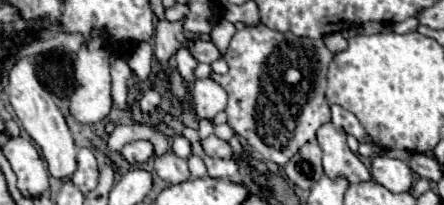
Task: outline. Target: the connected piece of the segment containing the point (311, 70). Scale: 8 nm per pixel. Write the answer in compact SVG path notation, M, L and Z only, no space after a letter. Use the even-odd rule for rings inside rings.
M264 24L252 28L246 26L238 30L230 46L224 54L230 70L228 74L214 78L228 92L228 126L248 144L252 152L258 156L284 166L306 142L316 142L316 130L330 120L330 106L326 98L326 72L332 60L332 52L326 48L324 40L298 38L294 34L282 34L278 30L270 30Z

